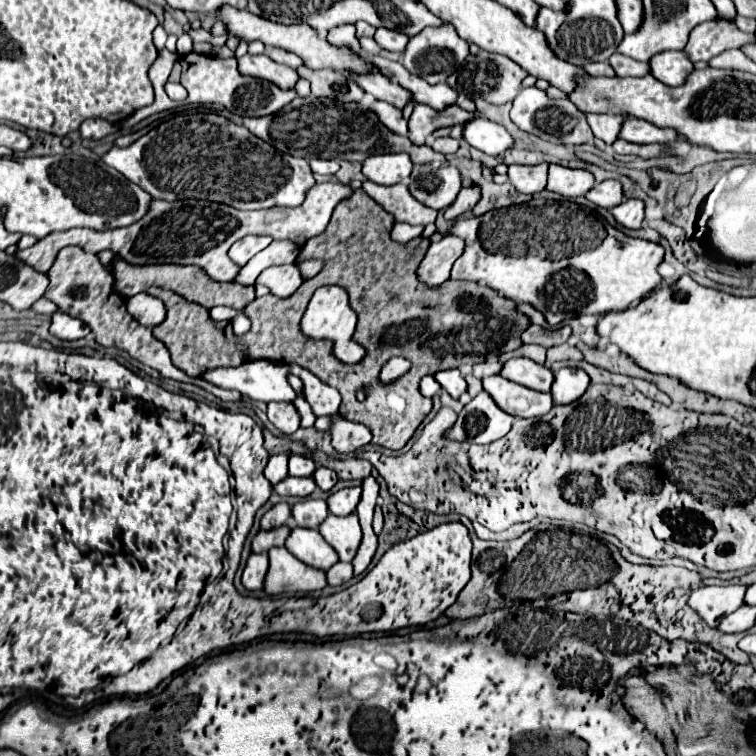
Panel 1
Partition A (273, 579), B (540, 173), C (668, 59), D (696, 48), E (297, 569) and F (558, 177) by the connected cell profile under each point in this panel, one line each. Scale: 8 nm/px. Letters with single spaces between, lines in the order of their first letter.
A E
B
C
D
F

